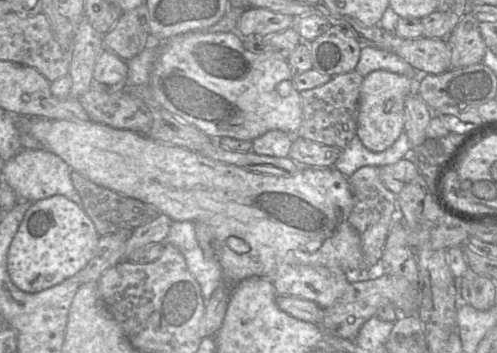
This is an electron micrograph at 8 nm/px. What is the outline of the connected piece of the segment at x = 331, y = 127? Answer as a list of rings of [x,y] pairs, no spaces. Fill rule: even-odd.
[[[351,71],[332,76],[331,80],[321,86],[300,92],[302,108],[302,125],[297,135],[314,142],[344,149],[356,135],[358,105],[360,88],[363,76],[358,72]]]

